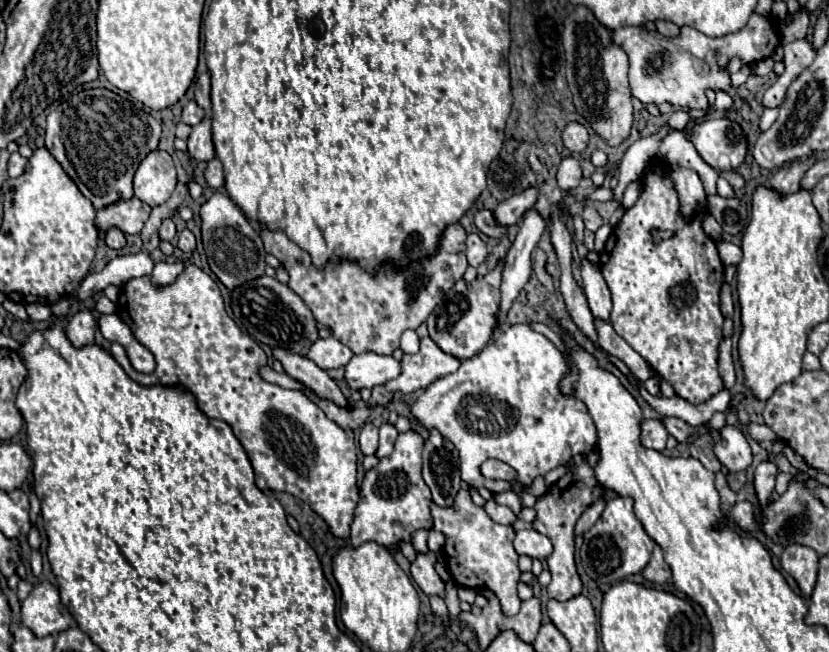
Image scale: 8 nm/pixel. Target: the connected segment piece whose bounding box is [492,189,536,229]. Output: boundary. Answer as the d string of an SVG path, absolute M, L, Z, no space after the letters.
M528 189L528 193L510 197L506 201L502 201L492 213L496 219L496 225L500 227L512 227L532 205L536 203L536 189Z

